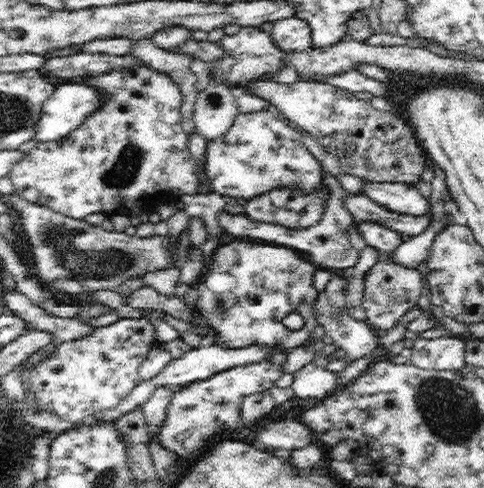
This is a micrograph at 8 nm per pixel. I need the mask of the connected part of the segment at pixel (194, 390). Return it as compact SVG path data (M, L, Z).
M275 349L266 358L244 367L236 367L220 372L208 380L190 384L176 389L172 398L172 406L168 408L168 419L163 427L162 443L176 451L179 458L189 457L192 451L201 449L205 441L213 434L223 434L224 430L231 432L244 425L241 405L247 396L267 391L272 386L285 388L293 383L293 372L286 372L290 353Z

